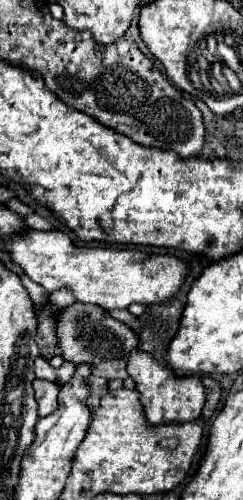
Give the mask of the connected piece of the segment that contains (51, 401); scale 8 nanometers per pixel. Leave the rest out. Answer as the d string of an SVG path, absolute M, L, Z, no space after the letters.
M35 379L33 381L33 389L35 389L35 399L39 403L39 417L51 415L57 409L59 385L57 383L51 383L51 381Z

